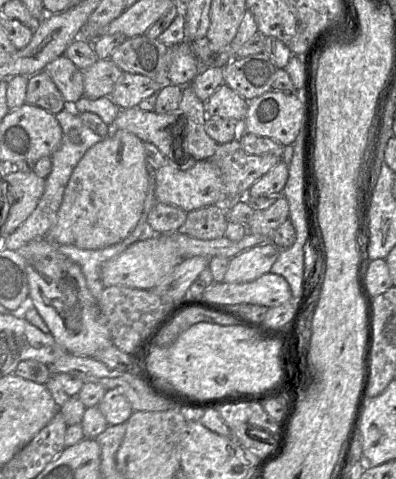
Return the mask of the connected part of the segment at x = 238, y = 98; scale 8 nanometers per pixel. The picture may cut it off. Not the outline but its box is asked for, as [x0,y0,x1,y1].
[205,84,248,122]

